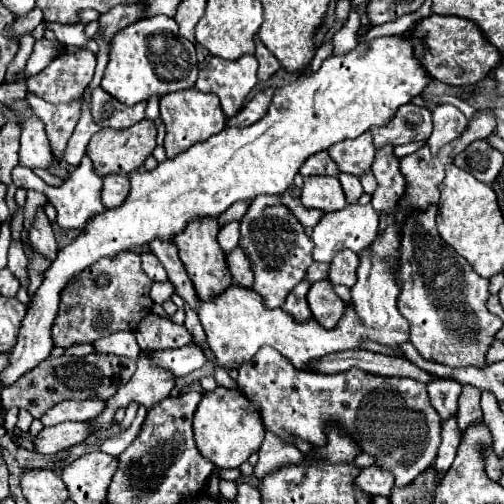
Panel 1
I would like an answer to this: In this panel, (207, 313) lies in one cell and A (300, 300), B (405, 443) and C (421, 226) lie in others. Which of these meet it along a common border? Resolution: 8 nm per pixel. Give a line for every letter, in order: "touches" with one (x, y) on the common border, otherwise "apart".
A: touches (294, 317)
B: touches (278, 352)
C: touches (399, 287)

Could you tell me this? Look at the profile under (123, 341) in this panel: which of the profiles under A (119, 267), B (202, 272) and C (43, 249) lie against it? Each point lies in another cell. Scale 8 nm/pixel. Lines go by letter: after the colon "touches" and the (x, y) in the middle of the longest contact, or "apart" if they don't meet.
A: touches (112, 333)
B: apart
C: apart

